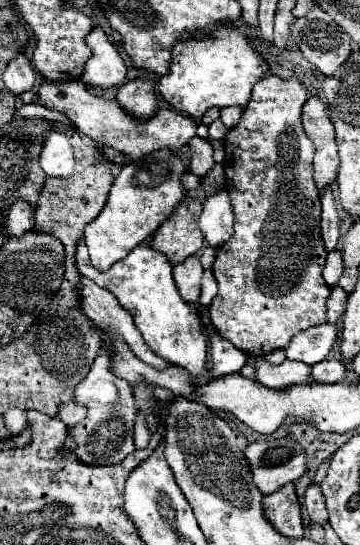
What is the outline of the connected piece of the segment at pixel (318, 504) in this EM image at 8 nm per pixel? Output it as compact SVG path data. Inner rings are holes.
M312 483L306 493L304 493L304 507L310 515L310 519L314 523L326 523L328 519L328 511L326 511L326 505L324 505L324 495L320 495L320 485Z

